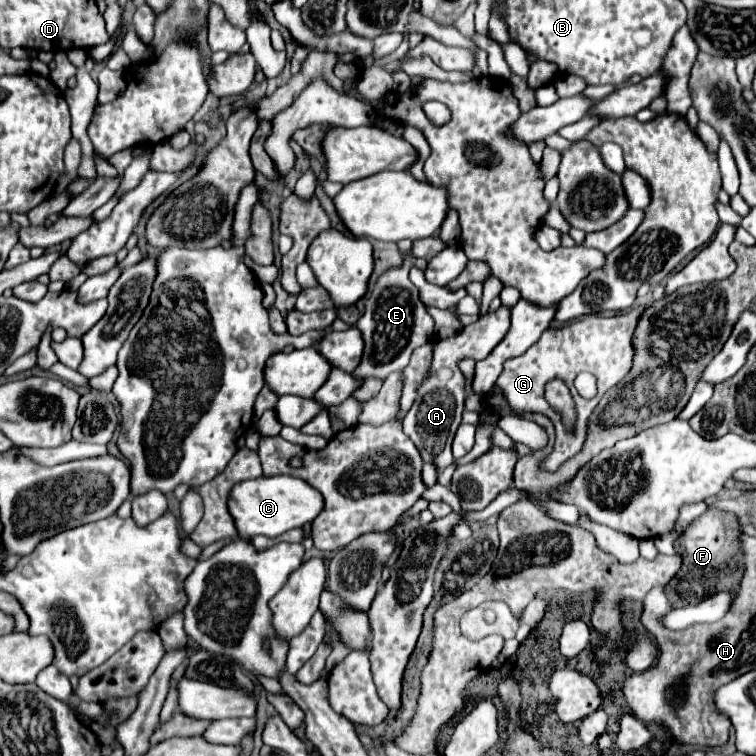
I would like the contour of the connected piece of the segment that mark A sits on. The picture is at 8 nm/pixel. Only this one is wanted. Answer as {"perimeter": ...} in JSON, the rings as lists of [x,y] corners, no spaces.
{"perimeter":[[[500,306],[496,312],[484,314],[480,316],[478,322],[462,328],[462,332],[450,338],[438,338],[432,342],[430,370],[428,370],[428,376],[418,386],[416,400],[404,418],[404,434],[414,442],[414,446],[422,454],[422,460],[436,466],[438,474],[442,474],[454,460],[452,440],[464,412],[466,378],[460,372],[458,364],[464,358],[474,358],[476,362],[484,360],[496,348],[496,344],[506,336],[508,328],[510,328],[510,308]]]}

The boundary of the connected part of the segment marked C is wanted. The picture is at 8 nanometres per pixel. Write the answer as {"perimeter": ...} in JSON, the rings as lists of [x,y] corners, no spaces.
{"perimeter":[[[260,476],[254,480],[244,480],[234,486],[228,500],[228,510],[236,522],[236,530],[244,540],[254,536],[278,536],[292,528],[310,524],[322,512],[322,494],[314,490],[308,482],[290,476]]]}

